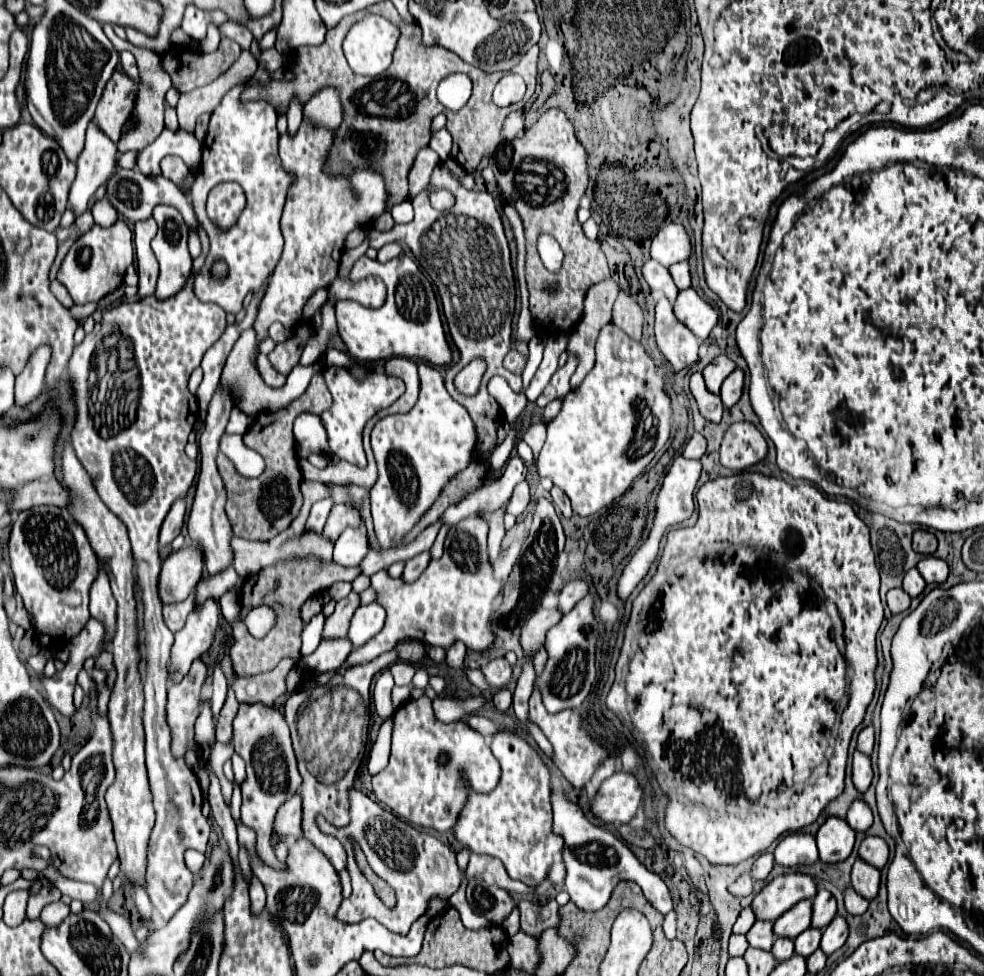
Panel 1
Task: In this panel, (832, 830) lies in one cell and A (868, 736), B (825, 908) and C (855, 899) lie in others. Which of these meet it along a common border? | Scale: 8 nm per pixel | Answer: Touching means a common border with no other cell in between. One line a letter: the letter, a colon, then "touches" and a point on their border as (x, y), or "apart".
A: apart
B: apart
C: apart

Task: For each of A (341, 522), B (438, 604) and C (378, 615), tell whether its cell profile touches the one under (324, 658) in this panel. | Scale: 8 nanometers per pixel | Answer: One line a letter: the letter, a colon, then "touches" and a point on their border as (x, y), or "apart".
A: apart
B: touches (347, 657)
C: touches (351, 641)

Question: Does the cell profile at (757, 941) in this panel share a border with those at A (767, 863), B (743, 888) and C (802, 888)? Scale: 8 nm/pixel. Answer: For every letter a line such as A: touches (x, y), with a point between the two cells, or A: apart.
A: apart
B: apart
C: touches (765, 920)

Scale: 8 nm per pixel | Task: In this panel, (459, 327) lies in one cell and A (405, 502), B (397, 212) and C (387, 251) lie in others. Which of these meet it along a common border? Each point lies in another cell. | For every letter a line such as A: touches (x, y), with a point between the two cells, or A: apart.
A: touches (466, 411)
B: touches (413, 215)
C: touches (389, 243)

